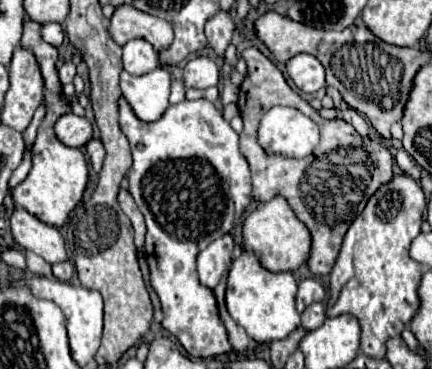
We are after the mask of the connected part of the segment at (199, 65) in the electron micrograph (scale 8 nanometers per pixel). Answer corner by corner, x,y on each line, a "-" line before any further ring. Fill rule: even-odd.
198,55
186,63
186,67
182,69
182,75
184,75
184,83
188,87
206,89
206,87
212,87
218,83
220,69
206,55

